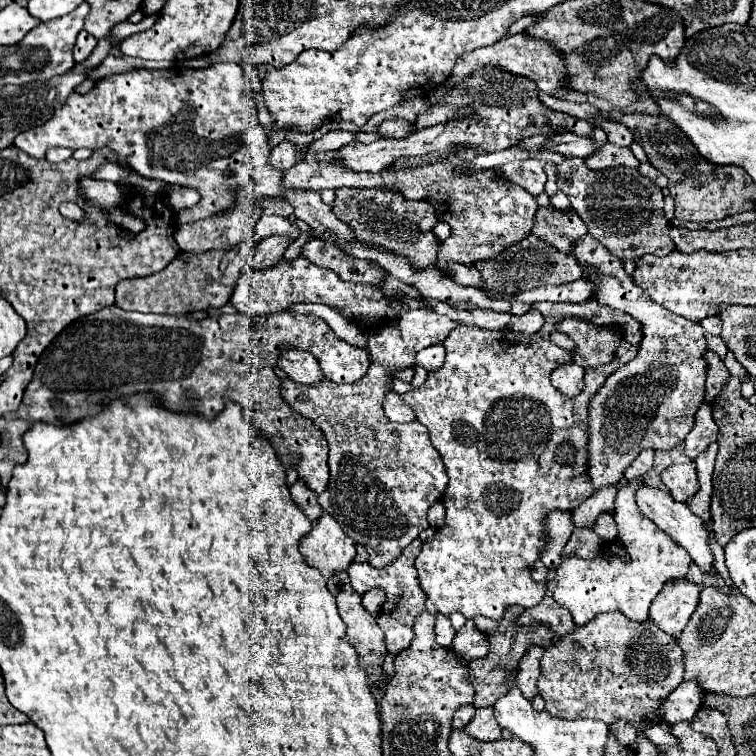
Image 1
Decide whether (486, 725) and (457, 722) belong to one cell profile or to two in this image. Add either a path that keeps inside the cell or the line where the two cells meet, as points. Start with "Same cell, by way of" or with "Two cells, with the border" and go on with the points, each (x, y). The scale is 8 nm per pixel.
Two cells, with the border (464, 729), (466, 727), (466, 724), (469, 724), (470, 720), (474, 717), (474, 714), (476, 713), (477, 709)

